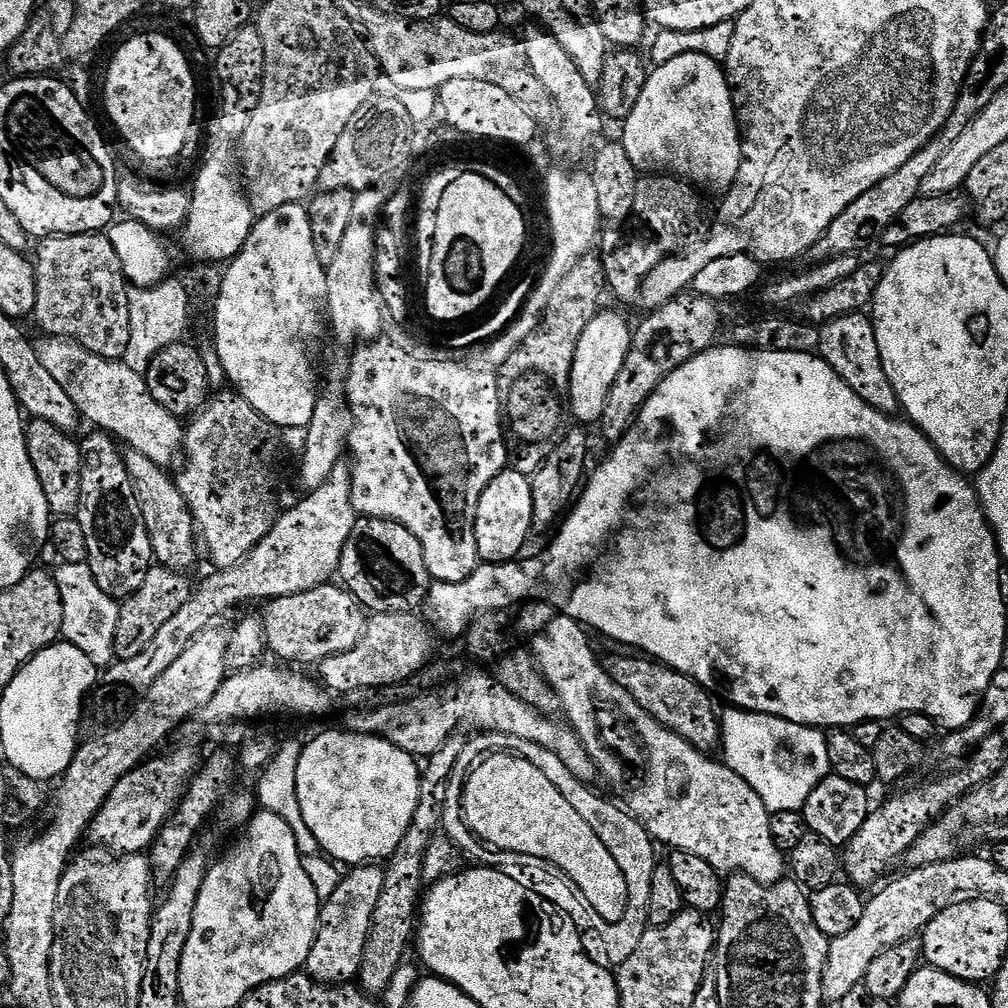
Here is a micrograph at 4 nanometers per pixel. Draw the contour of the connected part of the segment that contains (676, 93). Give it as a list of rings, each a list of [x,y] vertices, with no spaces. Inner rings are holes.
[[[686,53],[680,57],[665,59],[662,64],[658,65],[656,69],[652,68],[647,73],[647,80],[645,88],[642,90],[641,97],[638,98],[637,105],[630,111],[628,117],[622,121],[622,126],[628,129],[628,147],[625,148],[626,154],[632,152],[632,159],[630,162],[636,160],[633,166],[644,164],[644,160],[648,160],[648,164],[664,164],[664,160],[668,160],[668,164],[672,164],[672,168],[684,168],[684,172],[688,172],[688,168],[692,168],[692,172],[700,172],[701,189],[706,190],[712,194],[720,194],[720,184],[737,183],[736,175],[740,172],[740,158],[742,158],[741,139],[740,139],[740,125],[736,118],[736,107],[732,105],[732,91],[728,89],[728,77],[718,61],[711,60],[706,54],[700,53]]]

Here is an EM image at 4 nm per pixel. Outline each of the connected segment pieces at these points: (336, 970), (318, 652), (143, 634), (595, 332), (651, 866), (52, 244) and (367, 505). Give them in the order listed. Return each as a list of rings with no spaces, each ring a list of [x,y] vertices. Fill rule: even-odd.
[[[375,863],[353,867],[349,872],[352,873],[323,901],[320,924],[316,928],[314,946],[306,965],[307,975],[329,986],[344,986],[359,977],[362,954],[366,950],[374,910],[384,885],[385,869]]]
[[[336,582],[324,583],[289,597],[274,597],[263,605],[267,651],[276,655],[275,659],[280,662],[297,660],[300,664],[316,666],[328,657],[352,650],[365,630],[366,608],[361,601],[360,604],[354,593],[339,588]]]
[[[152,566],[144,574],[140,589],[128,601],[120,604],[118,630],[114,634],[117,661],[135,658],[145,650],[153,641],[154,634],[157,634],[158,630],[177,613],[182,604],[190,598],[194,589],[194,584],[187,580],[187,575],[173,572],[171,568]]]
[[[600,310],[593,315],[590,326],[582,330],[582,338],[578,338],[578,346],[574,350],[574,366],[570,370],[570,412],[577,416],[579,423],[589,426],[603,421],[606,394],[610,394],[610,386],[614,386],[614,378],[622,370],[626,362],[626,354],[632,345],[633,325],[627,324],[616,312]]]
[[[497,733],[496,740],[499,751],[507,751],[521,756],[541,770],[542,774],[546,775],[546,778],[557,787],[562,798],[589,823],[594,834],[602,839],[606,850],[610,851],[610,854],[614,854],[614,862],[618,862],[618,870],[622,870],[622,878],[626,878],[626,890],[628,891],[626,910],[622,910],[622,918],[618,922],[601,923],[599,927],[600,936],[604,939],[605,946],[608,947],[609,961],[607,960],[607,963],[613,964],[612,966],[624,964],[626,958],[630,958],[630,954],[634,954],[634,950],[638,950],[638,942],[642,942],[642,934],[650,927],[648,923],[650,882],[654,878],[654,870],[658,863],[655,841],[633,814],[621,805],[616,806],[608,799],[596,794],[592,790],[593,787],[578,780],[562,760],[548,748],[510,734]]]
[[[76,233],[69,236],[47,236],[35,246],[36,256],[36,311],[34,321],[44,336],[60,336],[73,340],[103,360],[123,361],[130,341],[130,309],[127,306],[129,285],[124,279],[118,250],[108,241],[107,235]]]
[[[372,448],[372,452],[368,452],[368,456],[372,456],[368,464],[360,464],[360,452],[350,454],[351,504],[356,514],[361,517],[394,520],[406,526],[422,545],[426,566],[433,581],[441,580],[451,584],[462,582],[465,578],[465,569],[477,559],[476,539],[471,524],[455,530],[453,538],[449,540],[445,535],[446,510],[435,502],[428,484],[412,484],[411,480],[404,480],[404,476],[401,476],[404,468],[396,468],[392,460],[384,460],[384,453],[380,452],[380,448]]]

